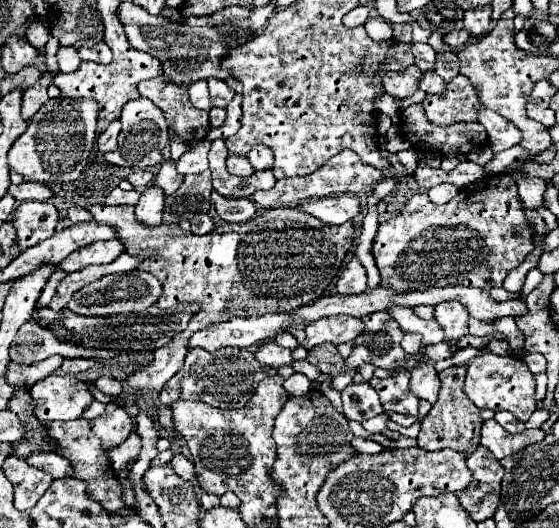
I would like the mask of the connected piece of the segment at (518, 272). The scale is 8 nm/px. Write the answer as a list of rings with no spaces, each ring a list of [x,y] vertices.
[[[534,239],[534,245],[536,245],[536,249],[528,255],[528,259],[526,259],[518,269],[514,269],[514,271],[506,277],[506,281],[504,281],[504,285],[502,285],[506,291],[518,293],[518,291],[522,289],[522,283],[524,283],[524,279],[526,279],[526,273],[528,273],[532,267],[538,265],[538,253],[542,253],[542,249],[538,249],[536,239]]]

